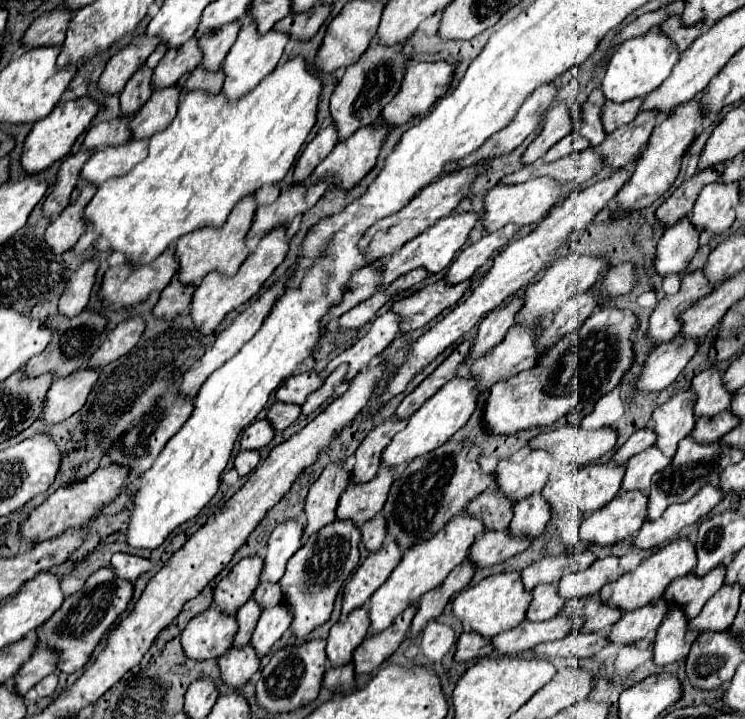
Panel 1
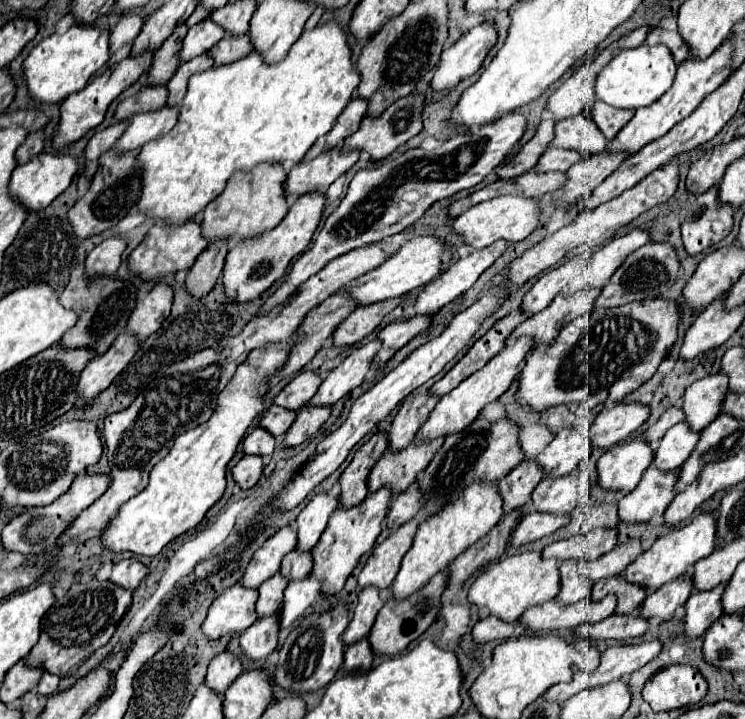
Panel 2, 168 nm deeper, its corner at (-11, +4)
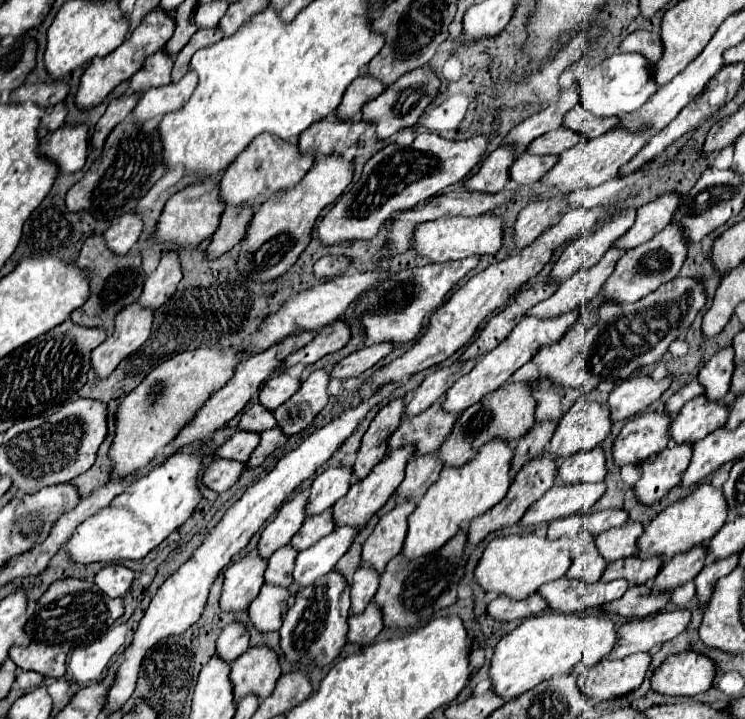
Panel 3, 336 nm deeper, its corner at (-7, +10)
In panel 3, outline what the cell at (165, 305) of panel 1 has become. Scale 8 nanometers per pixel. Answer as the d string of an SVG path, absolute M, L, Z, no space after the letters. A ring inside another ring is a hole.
M227 207L221 215L221 225L213 233L213 239L209 243L207 257L219 257L225 251L229 251L237 241L245 237L247 225L251 223L255 209L253 207Z

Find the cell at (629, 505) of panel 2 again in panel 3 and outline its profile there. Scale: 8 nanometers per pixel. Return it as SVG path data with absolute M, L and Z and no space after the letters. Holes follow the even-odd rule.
M667 445L655 457L643 461L643 475L635 483L633 493L643 503L659 501L671 487L681 481L683 471L689 465L693 445Z

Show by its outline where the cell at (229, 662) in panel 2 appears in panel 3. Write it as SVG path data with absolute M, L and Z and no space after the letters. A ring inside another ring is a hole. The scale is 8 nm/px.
M231 621L229 625L225 625L217 639L217 653L227 663L233 663L247 649L249 649L249 629L239 621Z

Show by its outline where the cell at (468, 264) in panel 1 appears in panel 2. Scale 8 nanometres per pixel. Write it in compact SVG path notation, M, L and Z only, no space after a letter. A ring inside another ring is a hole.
M501 239L493 245L485 247L483 251L475 251L469 257L457 259L451 263L449 269L445 269L437 279L425 285L425 289L419 293L415 303L415 313L431 315L437 313L443 305L457 299L461 293L465 293L479 275L495 263L495 259L507 249L509 243L503 243Z

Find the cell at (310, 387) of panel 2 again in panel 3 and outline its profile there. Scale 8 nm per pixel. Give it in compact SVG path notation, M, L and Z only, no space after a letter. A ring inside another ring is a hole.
M287 371L283 373L273 373L267 383L263 385L261 393L259 393L259 403L269 409L269 411L275 411L279 405L283 405L297 389L299 389L301 381L299 379L293 379L289 377Z

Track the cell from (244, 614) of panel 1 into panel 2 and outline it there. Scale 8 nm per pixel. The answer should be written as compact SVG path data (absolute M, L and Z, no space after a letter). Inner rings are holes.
M275 573L271 579L267 579L257 591L259 591L259 599L257 599L257 617L271 617L279 611L281 601L283 601L283 591L287 587L287 579L281 573Z

